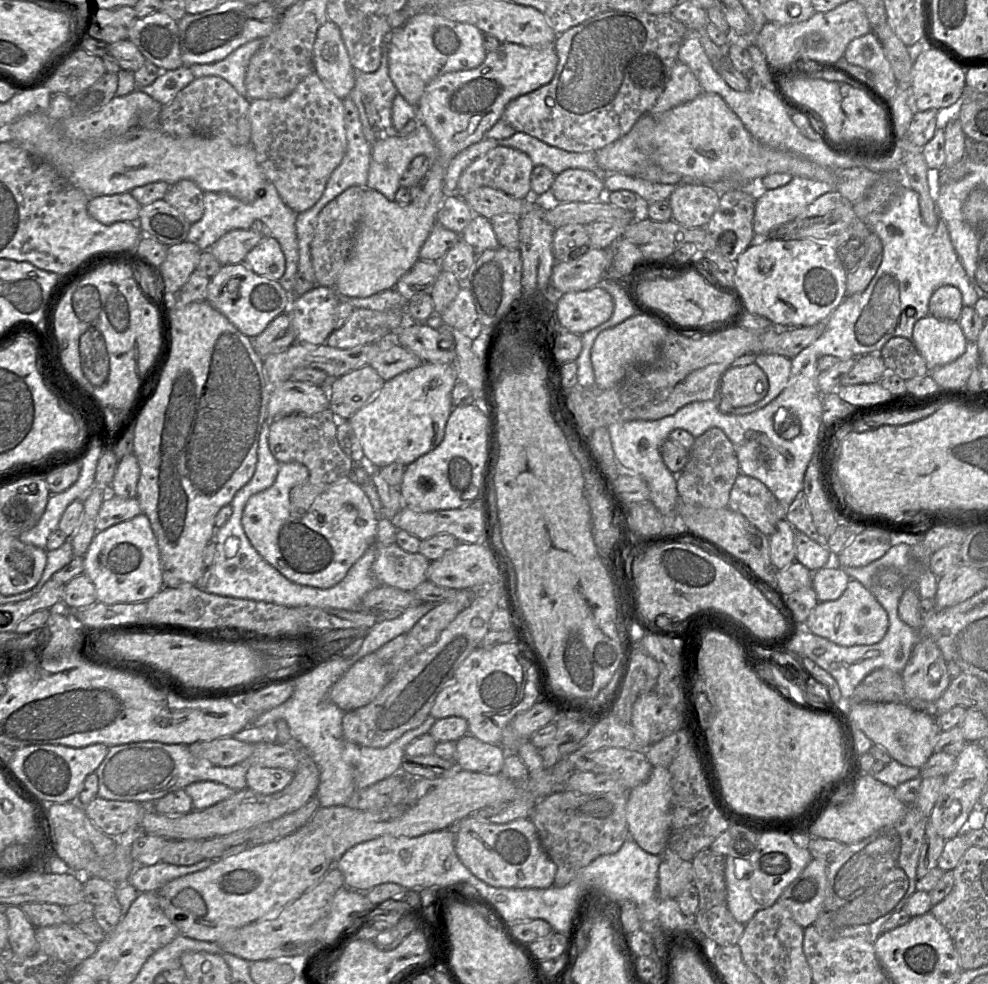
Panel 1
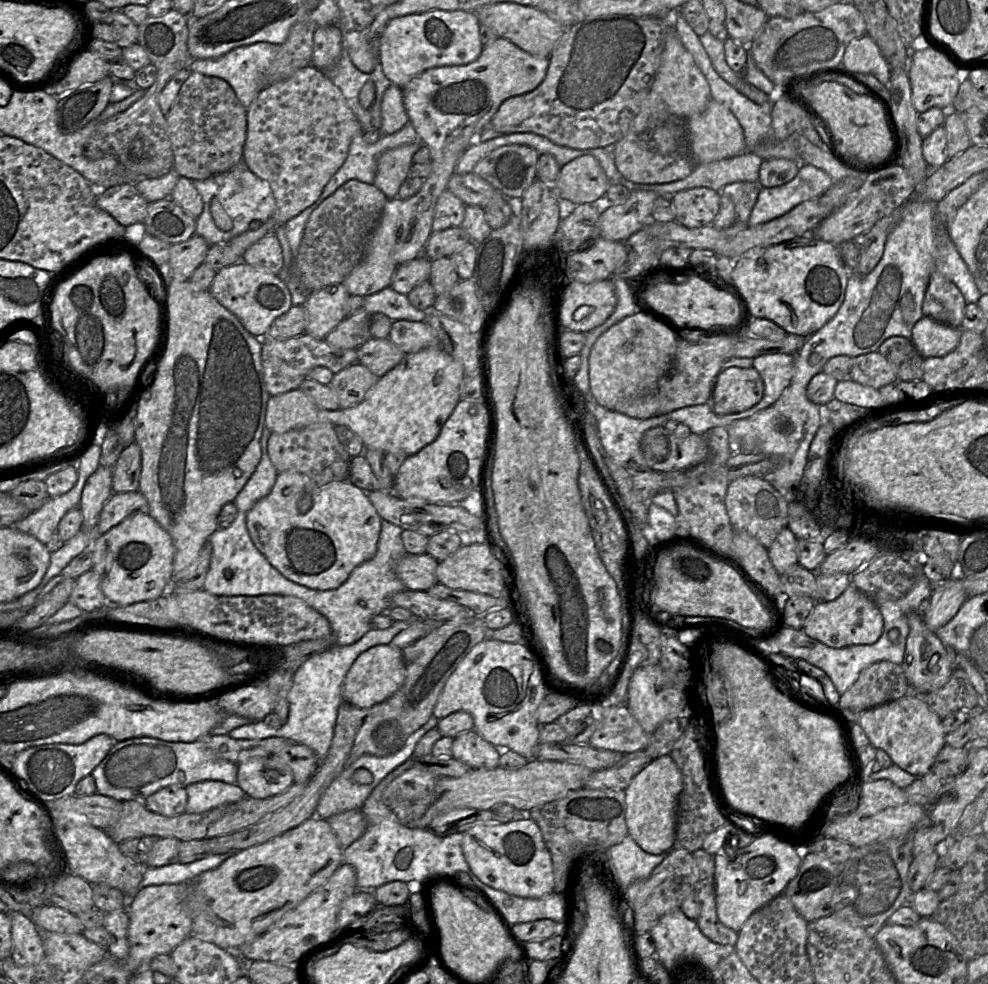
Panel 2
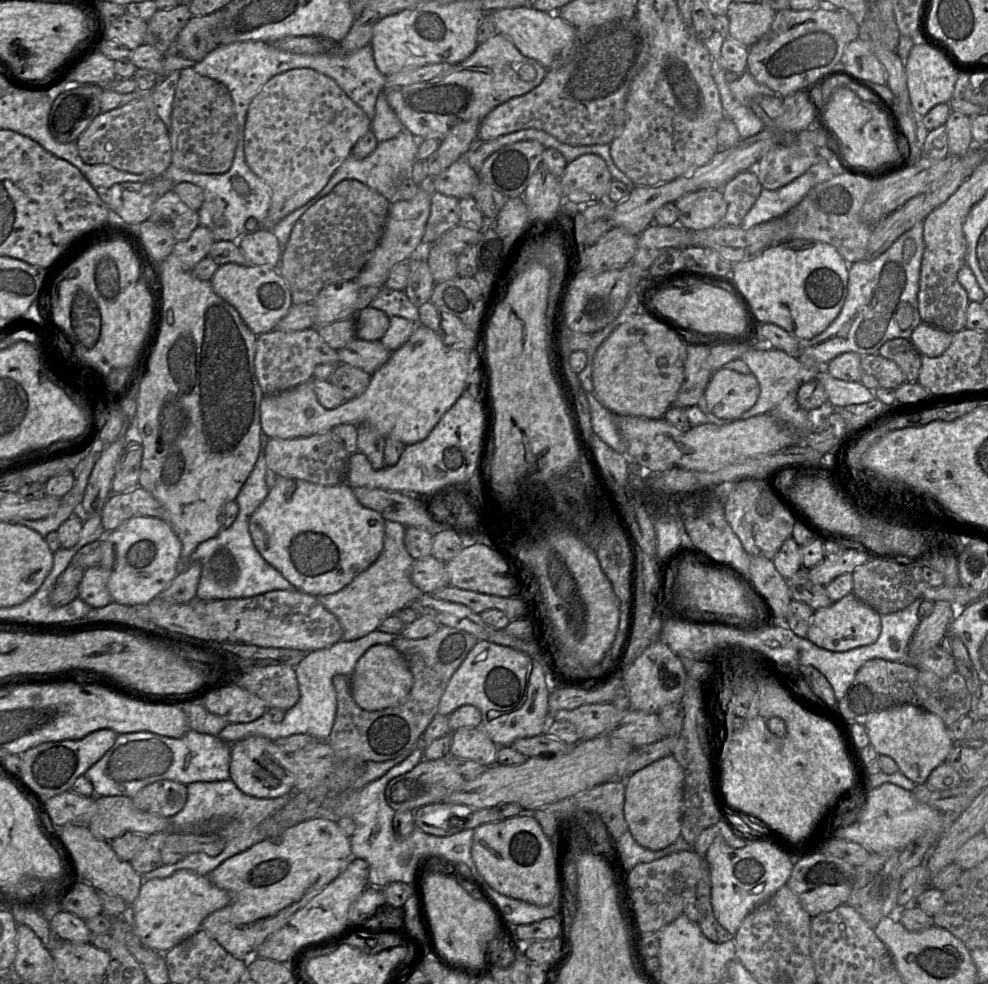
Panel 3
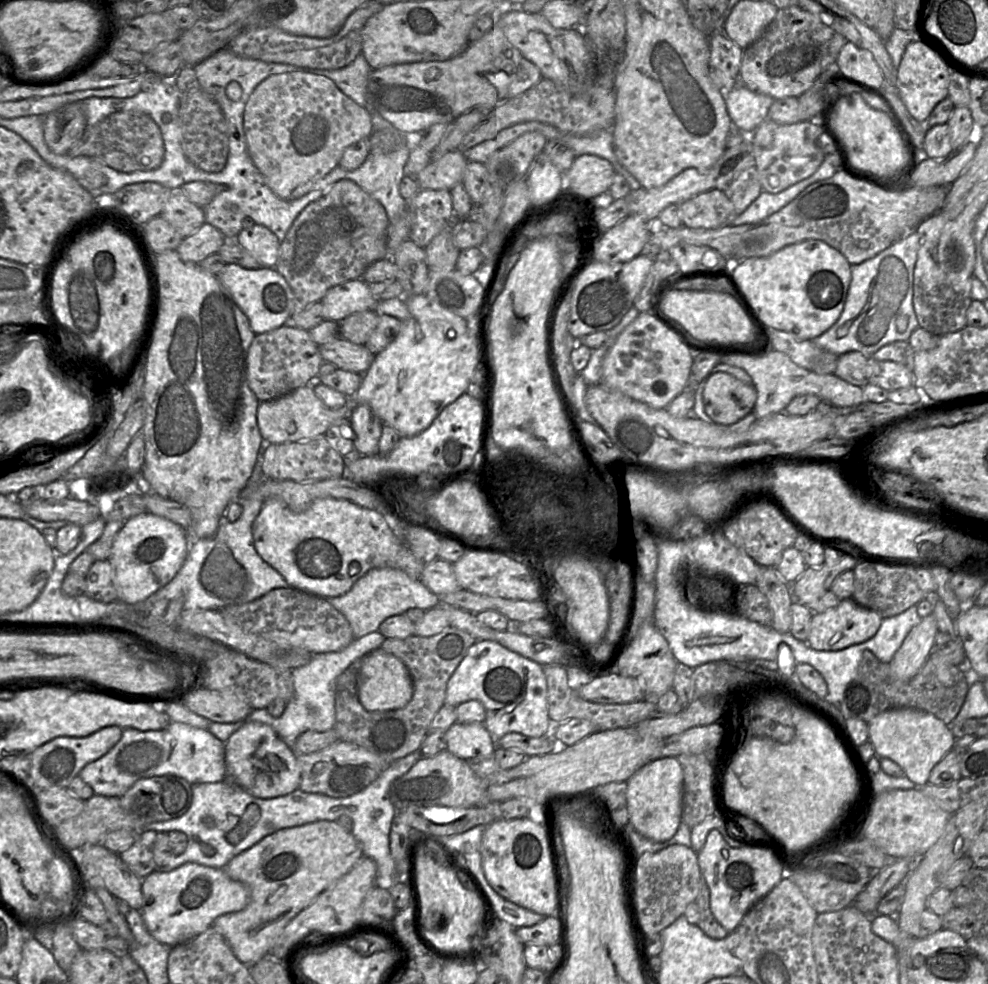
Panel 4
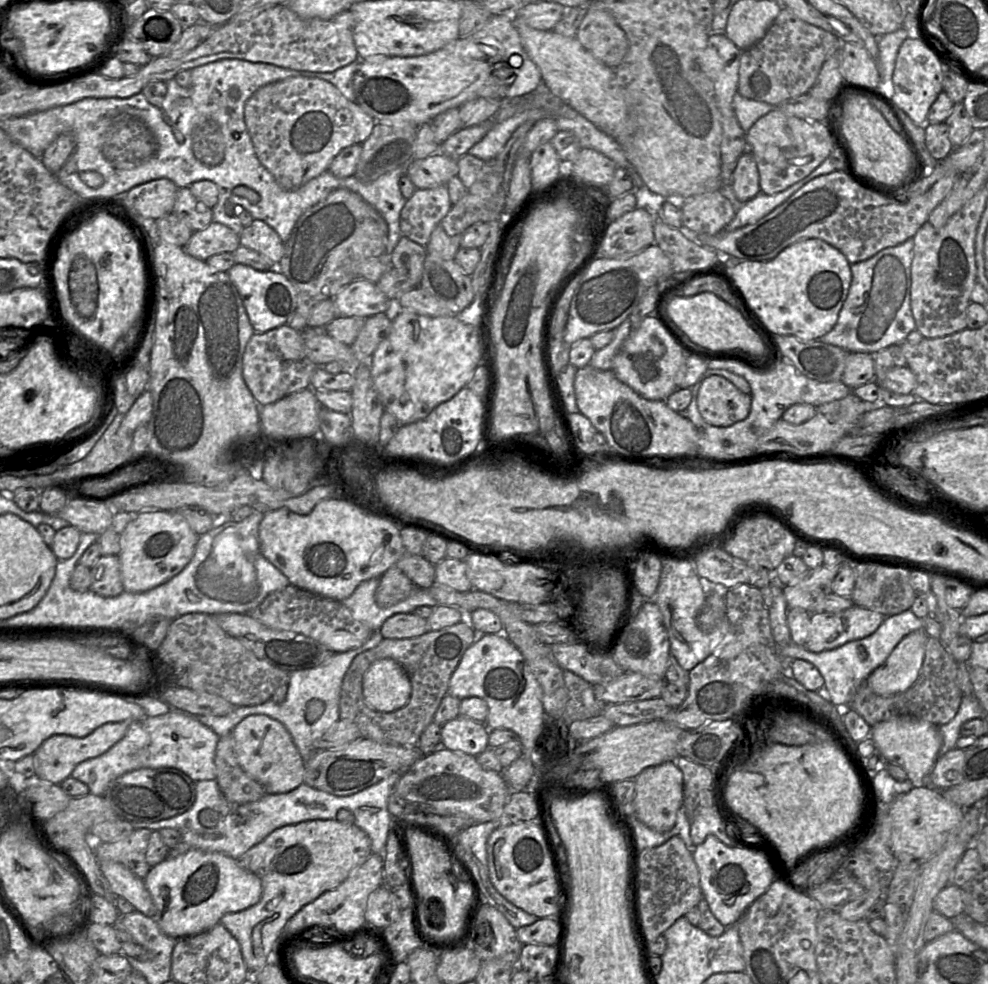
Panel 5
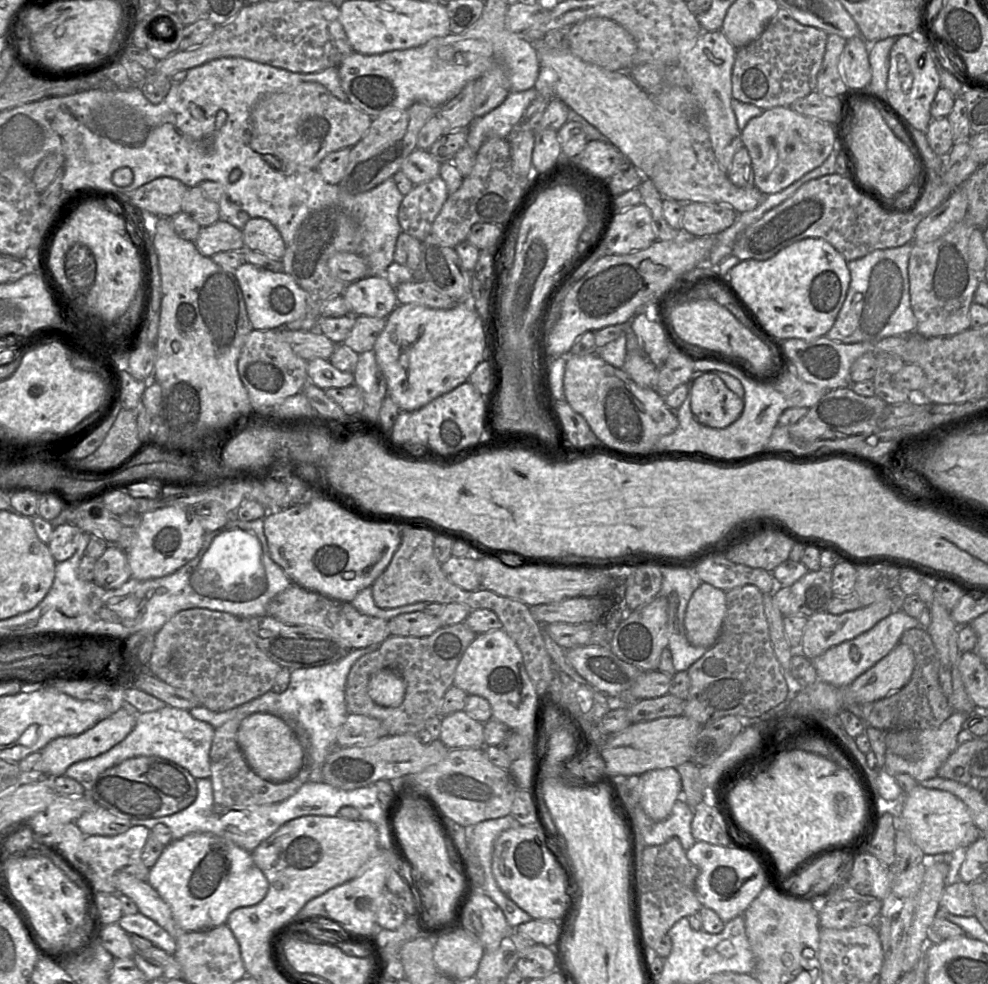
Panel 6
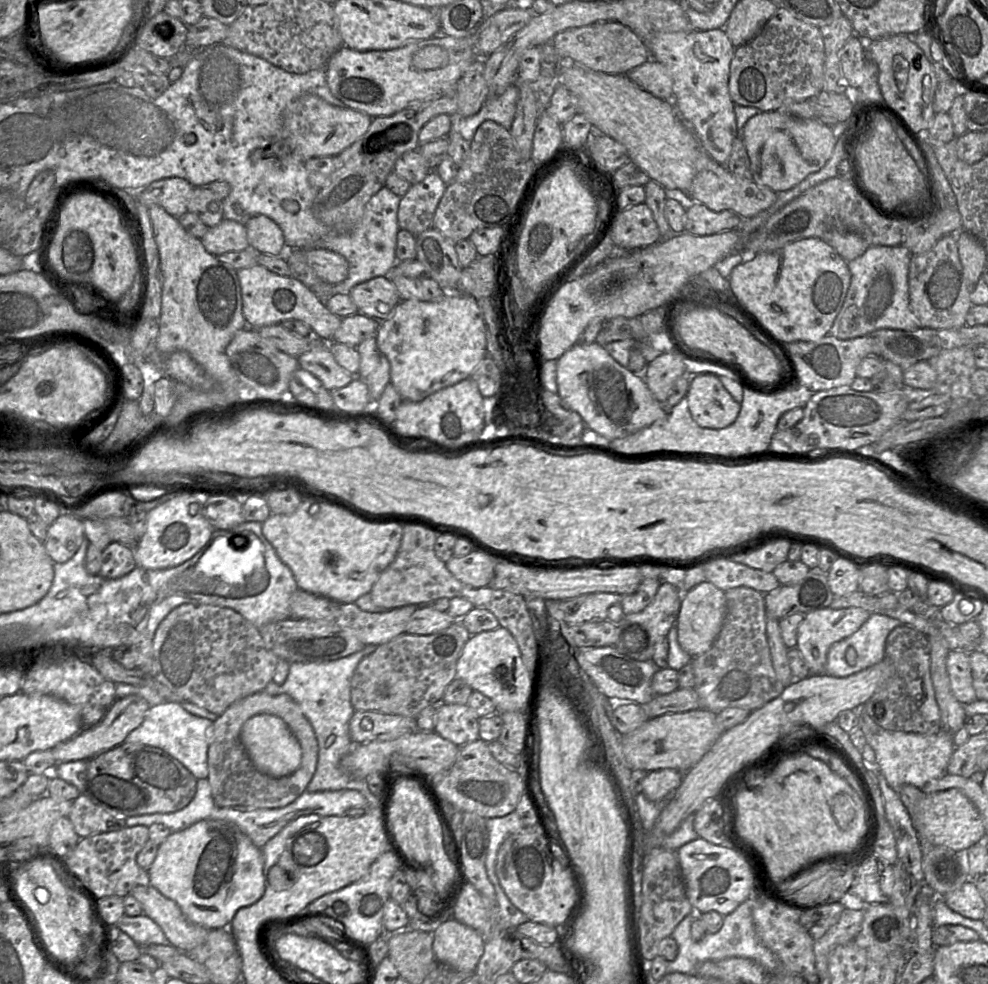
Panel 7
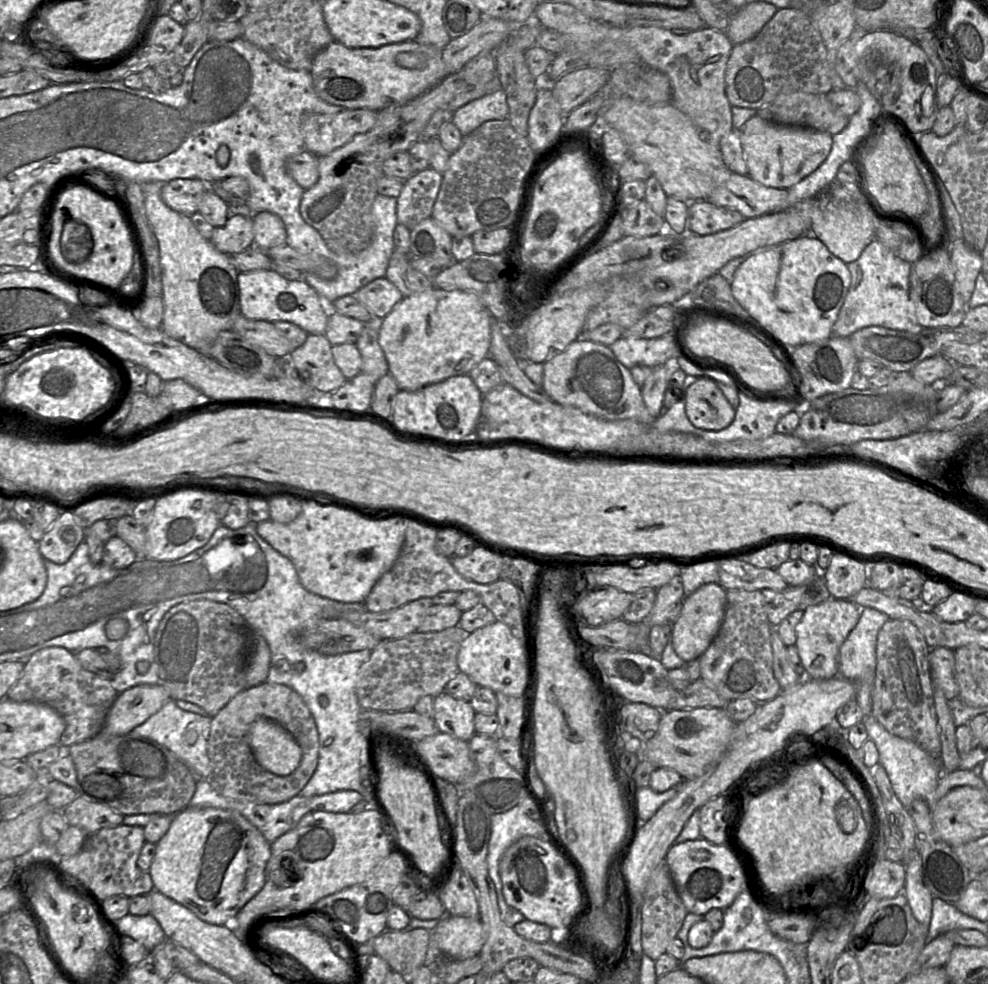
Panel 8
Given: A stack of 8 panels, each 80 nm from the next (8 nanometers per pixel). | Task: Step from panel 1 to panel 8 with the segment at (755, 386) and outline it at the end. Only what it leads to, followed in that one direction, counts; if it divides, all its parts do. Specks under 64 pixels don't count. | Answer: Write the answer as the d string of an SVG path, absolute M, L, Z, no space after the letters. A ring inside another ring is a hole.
M700 377L685 391L685 412L690 422L699 429L719 431L735 418L730 405L712 377Z

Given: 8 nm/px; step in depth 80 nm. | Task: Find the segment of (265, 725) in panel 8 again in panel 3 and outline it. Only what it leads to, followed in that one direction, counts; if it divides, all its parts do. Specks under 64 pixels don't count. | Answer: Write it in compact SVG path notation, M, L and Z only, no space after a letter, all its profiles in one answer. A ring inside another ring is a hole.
M250 736L231 745L230 779L245 794L261 799L278 798L295 792L294 763L274 741Z

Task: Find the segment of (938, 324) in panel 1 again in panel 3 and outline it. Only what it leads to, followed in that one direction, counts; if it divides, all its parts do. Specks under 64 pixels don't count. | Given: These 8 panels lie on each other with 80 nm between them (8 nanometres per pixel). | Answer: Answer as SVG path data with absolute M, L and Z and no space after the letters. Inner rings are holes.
M921 322L914 329L909 340L921 355L938 357L950 346L952 336L953 333Z

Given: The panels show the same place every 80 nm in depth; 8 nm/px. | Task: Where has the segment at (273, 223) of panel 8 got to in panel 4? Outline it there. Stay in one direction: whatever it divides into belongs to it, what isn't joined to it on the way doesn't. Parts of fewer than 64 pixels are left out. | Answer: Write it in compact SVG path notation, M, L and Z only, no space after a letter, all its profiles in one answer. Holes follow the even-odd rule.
M255 224L249 229L242 229L235 240L245 248L259 263L262 267L274 268L277 264L278 257L280 254L281 241L278 237L267 227Z

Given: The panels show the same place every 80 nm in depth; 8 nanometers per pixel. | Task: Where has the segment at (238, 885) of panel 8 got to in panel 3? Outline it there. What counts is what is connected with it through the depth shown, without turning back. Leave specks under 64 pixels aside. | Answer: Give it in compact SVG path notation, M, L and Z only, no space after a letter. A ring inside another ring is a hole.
M179 870L167 878L143 882L137 898L128 906L134 910L134 934L143 945L164 954L195 934L211 913L230 902L229 893L213 885L208 876Z

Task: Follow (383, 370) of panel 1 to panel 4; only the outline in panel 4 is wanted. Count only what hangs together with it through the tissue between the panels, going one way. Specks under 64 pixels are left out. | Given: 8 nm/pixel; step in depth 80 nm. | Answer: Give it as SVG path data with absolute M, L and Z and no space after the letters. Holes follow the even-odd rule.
M340 336L319 345L319 351L324 362L331 362L339 369L359 374L369 369L375 357L364 344L354 344Z

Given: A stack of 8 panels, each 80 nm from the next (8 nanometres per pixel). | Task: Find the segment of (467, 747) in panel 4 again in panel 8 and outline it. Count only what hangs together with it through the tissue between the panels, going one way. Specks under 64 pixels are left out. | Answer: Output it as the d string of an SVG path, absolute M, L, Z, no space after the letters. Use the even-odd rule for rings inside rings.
M445 691L434 697L434 721L439 732L463 741L469 741L476 733L475 710L470 701L452 697Z

